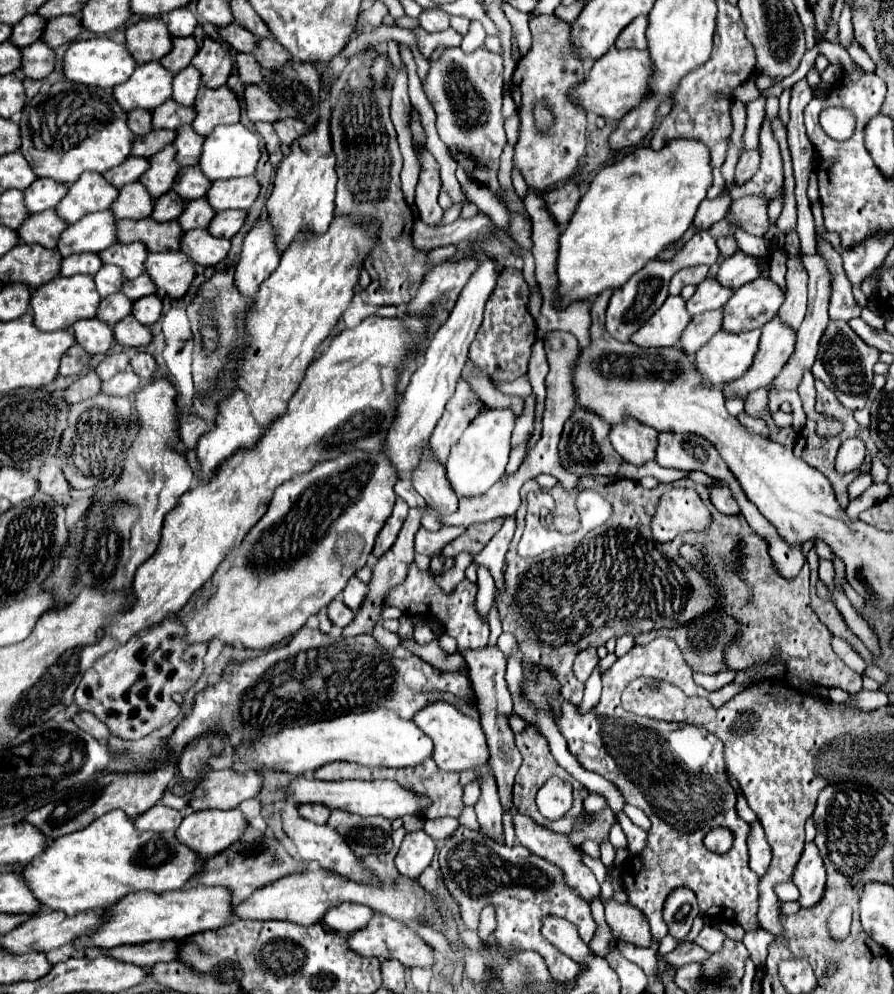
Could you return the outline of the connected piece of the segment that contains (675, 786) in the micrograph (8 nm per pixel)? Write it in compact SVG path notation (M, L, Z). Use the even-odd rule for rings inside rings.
M656 637L648 645L636 645L610 669L606 669L602 677L604 689L600 703L586 713L562 697L562 685L548 667L532 663L530 671L534 673L534 679L524 675L524 699L552 713L558 731L568 741L568 751L584 769L612 781L622 791L626 803L642 809L652 821L648 847L638 857L644 869L634 873L632 879L630 875L624 875L628 899L646 915L652 935L662 939L668 933L666 923L662 921L662 905L668 893L678 887L688 887L696 893L702 915L724 915L726 919L736 919L744 931L760 929L756 917L760 877L756 877L756 873L748 867L746 839L750 835L750 825L736 813L736 793L728 785L722 743L706 729L630 715L620 701L626 685L638 677L668 681L682 689L688 697L706 697L714 707L722 707L748 683L724 685L718 691L702 689L692 681L692 669L682 659L678 645L670 637ZM548 701L560 703L560 715L550 709ZM712 827L728 827L734 833L736 845L732 845L728 853L716 855L704 847L702 839Z

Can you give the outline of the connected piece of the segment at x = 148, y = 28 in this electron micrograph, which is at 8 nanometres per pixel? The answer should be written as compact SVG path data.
M140 19L126 29L126 47L138 65L158 61L168 53L170 45L172 35L162 19Z

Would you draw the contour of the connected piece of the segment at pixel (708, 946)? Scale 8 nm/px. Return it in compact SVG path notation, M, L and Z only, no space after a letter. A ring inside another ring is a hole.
M704 925L704 929L702 929L702 933L696 937L696 945L700 945L702 949L706 949L708 953L714 953L714 951L718 951L720 949L720 945L724 943L724 933L720 931L720 929L714 929L714 927L710 927L710 925Z

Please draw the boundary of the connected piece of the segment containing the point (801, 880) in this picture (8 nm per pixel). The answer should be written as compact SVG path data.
M806 843L806 847L804 847L800 863L796 865L794 885L800 889L798 903L802 907L814 907L824 897L826 869L824 869L822 857L814 843Z

